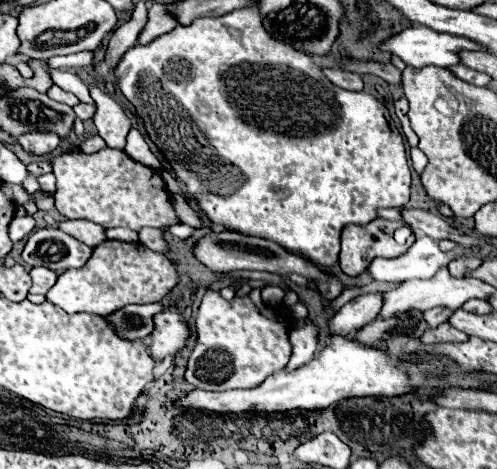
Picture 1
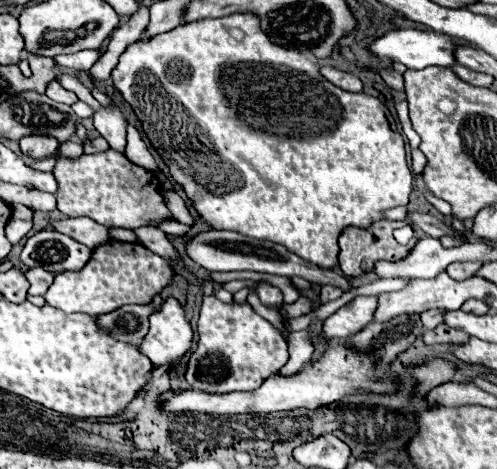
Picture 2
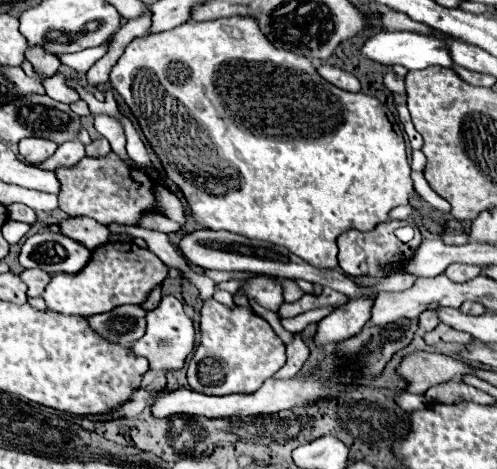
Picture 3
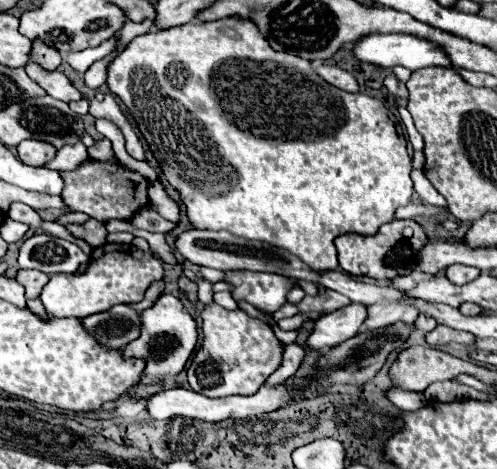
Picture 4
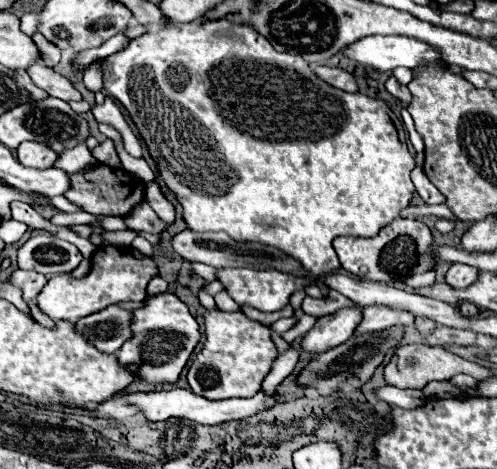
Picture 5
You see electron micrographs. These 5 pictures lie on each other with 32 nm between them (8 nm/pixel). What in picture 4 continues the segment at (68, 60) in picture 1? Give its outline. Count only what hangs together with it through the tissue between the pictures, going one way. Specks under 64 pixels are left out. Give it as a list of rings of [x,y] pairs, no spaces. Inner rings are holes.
[[[110,38],[110,40],[102,42],[102,44],[96,46],[96,48],[86,48],[86,50],[68,54],[68,56],[66,56],[66,62],[68,62],[74,70],[78,70],[78,72],[84,74],[96,60],[108,56],[112,50],[114,50],[114,48],[112,48],[112,38]]]

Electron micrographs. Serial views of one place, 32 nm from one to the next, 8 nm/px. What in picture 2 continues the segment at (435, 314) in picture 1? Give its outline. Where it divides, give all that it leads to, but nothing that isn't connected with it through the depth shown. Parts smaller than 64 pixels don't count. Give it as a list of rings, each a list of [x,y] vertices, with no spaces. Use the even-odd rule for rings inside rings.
[[[440,308],[422,312],[420,318],[422,318],[422,322],[424,322],[424,328],[426,328],[426,330],[432,330],[432,328],[436,328],[438,324],[442,324],[442,322],[444,322],[444,314],[446,314],[446,310],[440,310]]]

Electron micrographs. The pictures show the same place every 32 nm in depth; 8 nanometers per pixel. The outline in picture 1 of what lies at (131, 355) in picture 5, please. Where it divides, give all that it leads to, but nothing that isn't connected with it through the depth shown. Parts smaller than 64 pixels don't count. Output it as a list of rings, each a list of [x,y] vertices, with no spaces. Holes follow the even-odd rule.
[[[168,306],[162,314],[154,316],[154,324],[154,332],[148,336],[148,352],[154,360],[164,360],[168,354],[178,354],[186,346],[190,332],[176,306]]]

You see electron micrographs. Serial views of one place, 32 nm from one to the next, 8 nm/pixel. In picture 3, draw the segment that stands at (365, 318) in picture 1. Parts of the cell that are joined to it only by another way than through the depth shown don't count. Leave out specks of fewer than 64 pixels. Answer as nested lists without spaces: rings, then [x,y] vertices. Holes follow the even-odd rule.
[[[368,298],[350,300],[348,304],[340,306],[330,316],[320,320],[314,342],[328,346],[328,344],[338,344],[342,340],[352,338],[368,324],[372,306],[374,306],[374,300],[368,300]]]

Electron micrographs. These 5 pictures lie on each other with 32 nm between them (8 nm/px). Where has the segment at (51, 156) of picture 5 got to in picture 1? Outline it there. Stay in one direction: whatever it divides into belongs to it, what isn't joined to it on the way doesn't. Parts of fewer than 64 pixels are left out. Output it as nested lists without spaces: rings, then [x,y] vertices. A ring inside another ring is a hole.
[[[26,132],[18,138],[18,142],[22,144],[24,150],[38,156],[46,156],[62,142],[62,138],[54,132]]]

